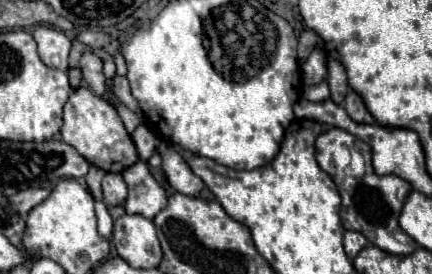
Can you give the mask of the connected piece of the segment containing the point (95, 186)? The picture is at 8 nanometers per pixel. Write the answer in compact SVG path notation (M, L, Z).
M91 167L89 173L87 173L87 185L89 185L89 191L91 191L91 195L93 195L95 201L101 201L103 199L101 179L103 179L103 171L99 167Z

